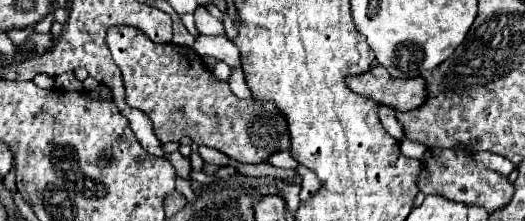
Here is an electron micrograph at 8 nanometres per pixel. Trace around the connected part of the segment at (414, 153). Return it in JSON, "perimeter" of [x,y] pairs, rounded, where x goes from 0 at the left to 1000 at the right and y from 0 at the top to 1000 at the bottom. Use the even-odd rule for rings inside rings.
{"perimeter":[[[768,624],[764,633],[764,697],[768,706],[783,706],[783,715],[802,715],[802,697],[813,679],[810,652],[794,643],[794,633],[779,633],[779,624]]]}

